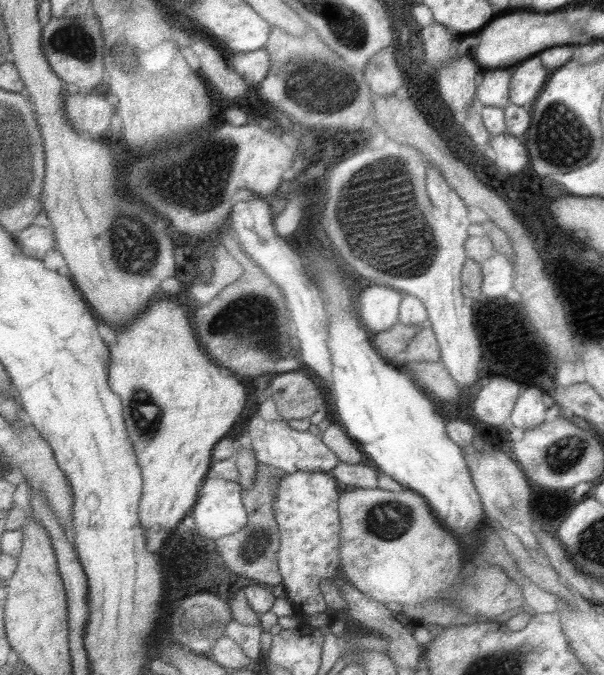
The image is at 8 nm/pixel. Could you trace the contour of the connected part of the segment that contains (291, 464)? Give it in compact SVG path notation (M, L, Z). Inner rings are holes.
M253 414L247 422L245 440L247 440L247 444L251 444L257 462L281 468L287 474L293 474L297 470L301 470L301 472L329 472L339 464L339 458L323 444L321 436L291 430L287 426L287 422L283 422L283 420L269 422L269 420L263 420L259 414Z

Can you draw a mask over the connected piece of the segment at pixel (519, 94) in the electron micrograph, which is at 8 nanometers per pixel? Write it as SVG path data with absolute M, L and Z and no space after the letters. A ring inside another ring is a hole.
M531 56L529 60L515 64L515 70L509 82L509 102L515 106L523 106L525 110L531 112L531 108L535 106L535 100L543 92L551 74L553 70L545 68L539 56Z

